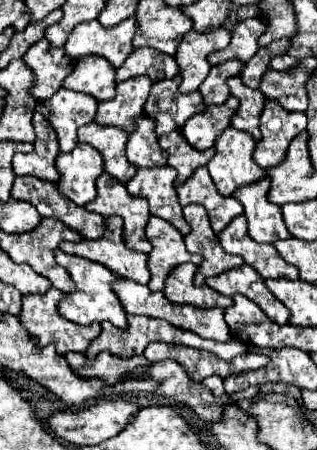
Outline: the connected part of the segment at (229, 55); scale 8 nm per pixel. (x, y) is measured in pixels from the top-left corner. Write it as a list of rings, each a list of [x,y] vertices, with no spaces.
[[[260,17],[240,21],[240,23],[232,29],[230,47],[226,47],[226,49],[216,51],[214,55],[210,55],[210,63],[220,65],[220,63],[226,63],[226,61],[230,61],[230,59],[250,61],[250,59],[256,55],[256,51],[260,49],[258,37],[264,35],[266,29],[268,29],[268,25],[266,25]]]

